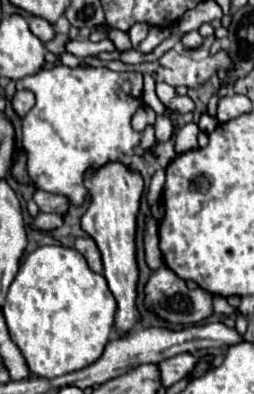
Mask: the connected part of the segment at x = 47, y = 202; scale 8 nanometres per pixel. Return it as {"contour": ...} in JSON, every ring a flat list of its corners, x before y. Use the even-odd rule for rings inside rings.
{"contour":[[41,189,33,191,33,201,37,203,39,211,43,211,43,213,65,215,67,209,69,209,69,201,65,197,53,195,53,193,47,193,47,191,41,191]]}

